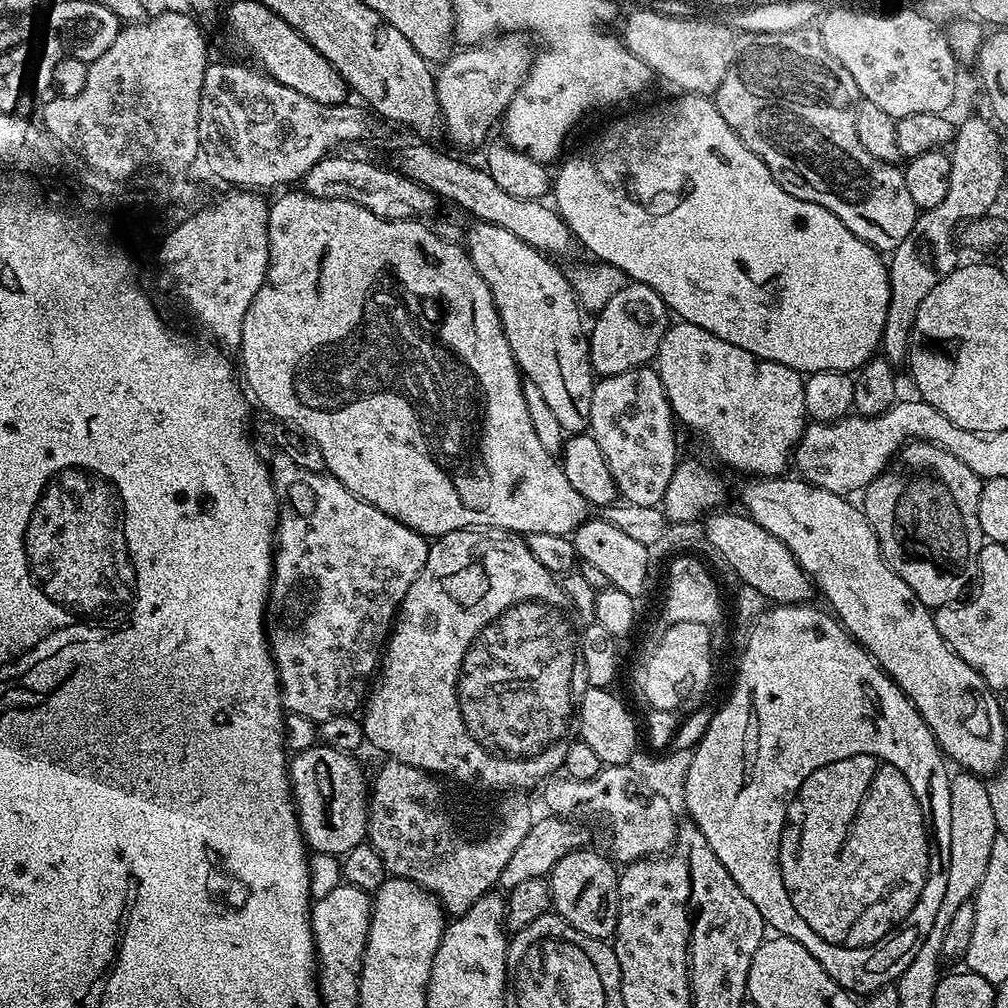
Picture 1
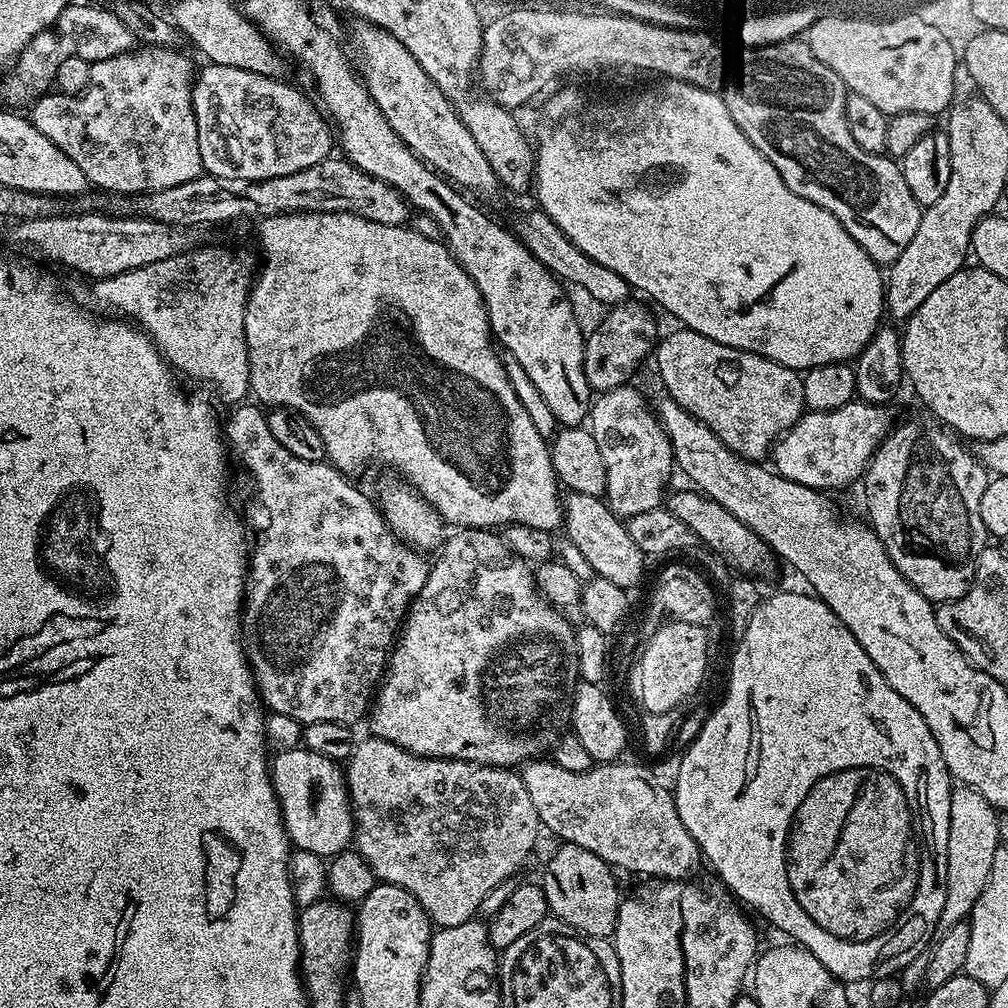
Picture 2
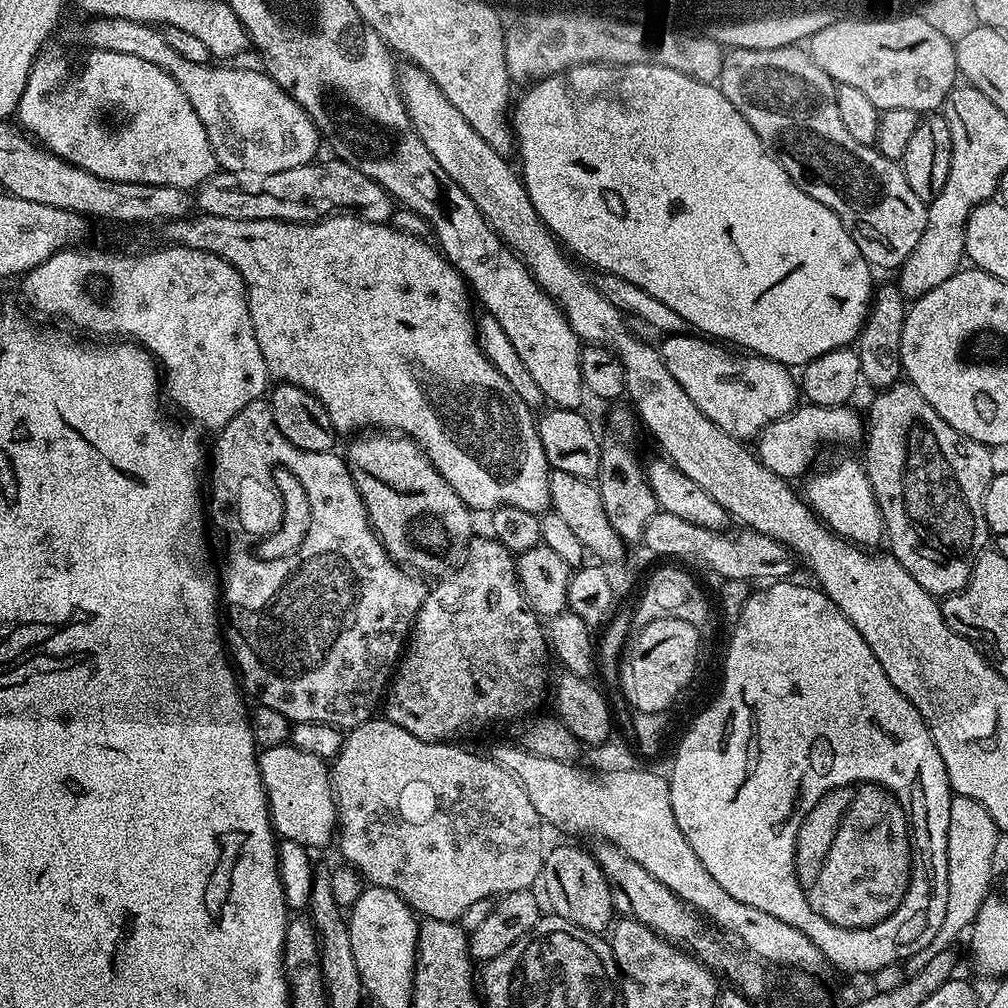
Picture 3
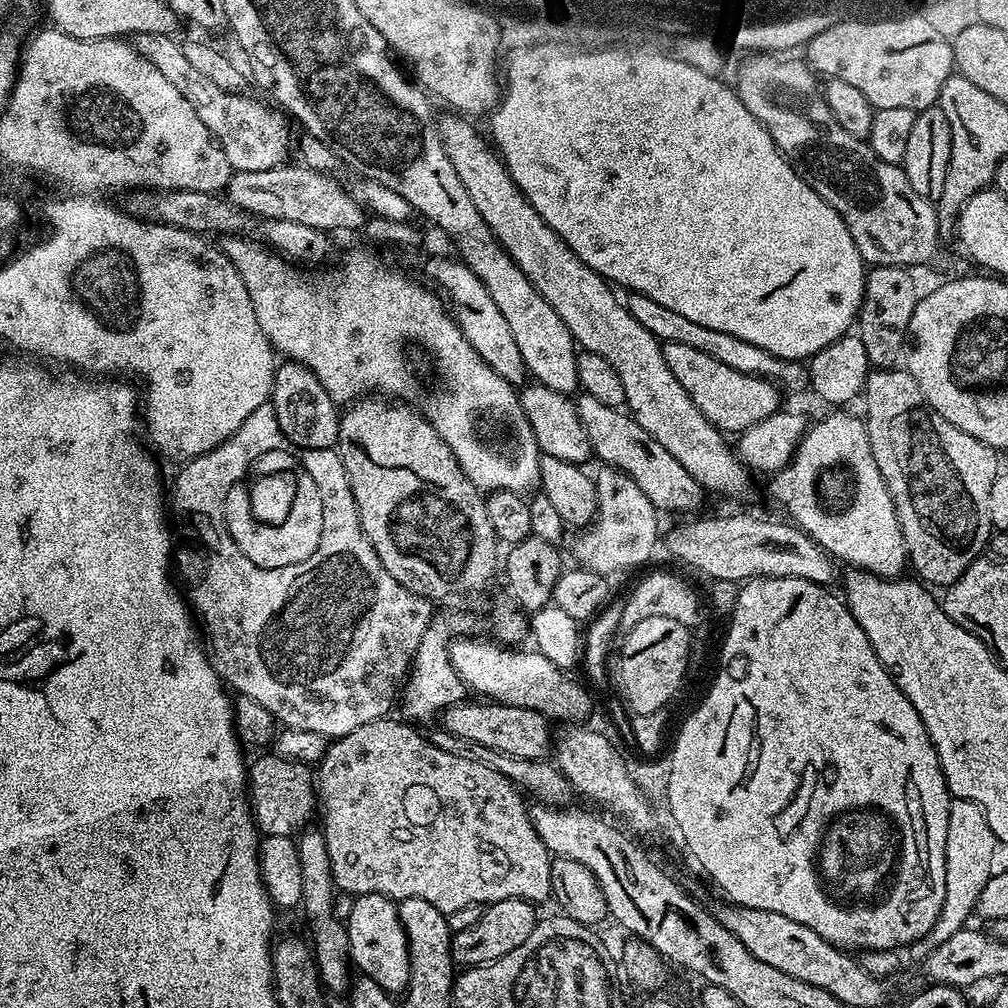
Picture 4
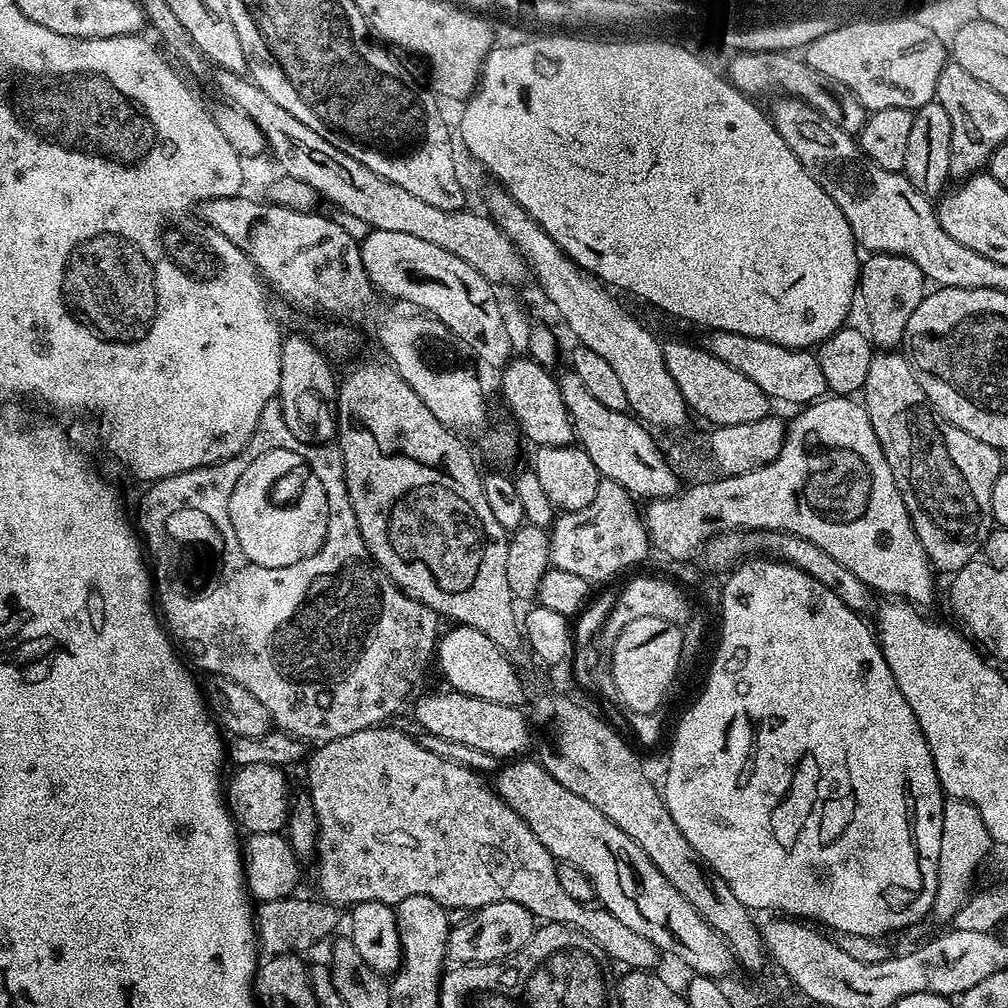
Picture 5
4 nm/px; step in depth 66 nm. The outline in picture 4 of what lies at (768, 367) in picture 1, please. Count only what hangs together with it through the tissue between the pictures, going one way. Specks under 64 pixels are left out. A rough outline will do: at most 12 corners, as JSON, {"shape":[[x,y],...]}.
{"shape":[[663,345],[666,366],[725,434],[781,407],[781,389],[718,358]]}

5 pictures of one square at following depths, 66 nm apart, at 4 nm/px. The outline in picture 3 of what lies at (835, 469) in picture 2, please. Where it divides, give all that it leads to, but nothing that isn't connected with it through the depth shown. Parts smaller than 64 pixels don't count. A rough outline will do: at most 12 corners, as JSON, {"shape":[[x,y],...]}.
{"shape":[[804,402],[763,428],[754,451],[783,480],[803,477],[823,444],[858,443],[852,406]]}

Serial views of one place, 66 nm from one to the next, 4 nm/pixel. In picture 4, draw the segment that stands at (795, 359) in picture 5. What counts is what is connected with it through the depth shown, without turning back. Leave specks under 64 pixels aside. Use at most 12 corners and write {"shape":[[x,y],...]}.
{"shape":[[646,294],[626,307],[664,344],[682,342],[730,370],[781,389],[807,389],[801,361],[698,326]]}

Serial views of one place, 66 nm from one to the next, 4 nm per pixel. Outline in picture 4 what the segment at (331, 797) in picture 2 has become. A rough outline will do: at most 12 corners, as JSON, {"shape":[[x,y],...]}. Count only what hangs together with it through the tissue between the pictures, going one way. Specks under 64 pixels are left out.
{"shape":[[277,754],[251,761],[246,787],[264,836],[313,823],[309,765]]}

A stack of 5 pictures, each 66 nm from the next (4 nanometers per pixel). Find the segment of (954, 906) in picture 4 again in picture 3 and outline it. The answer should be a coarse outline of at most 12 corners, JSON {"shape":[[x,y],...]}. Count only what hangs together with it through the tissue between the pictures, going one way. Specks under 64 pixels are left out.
{"shape":[[953,795],[947,902],[922,968],[974,923],[991,893],[998,829],[974,798]]}

